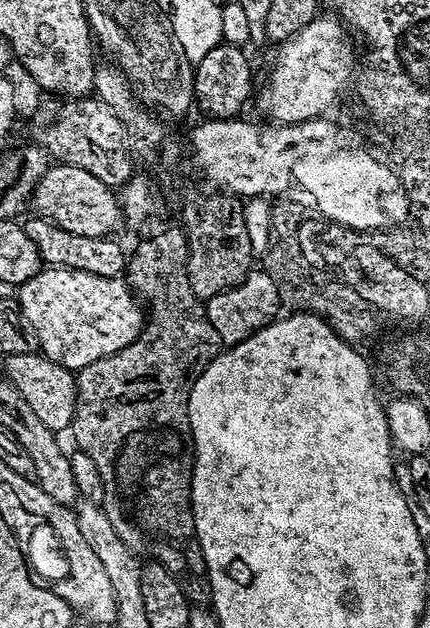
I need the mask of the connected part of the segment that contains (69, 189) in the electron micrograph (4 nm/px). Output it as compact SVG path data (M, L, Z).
M56 162L44 173L33 196L34 214L49 219L69 233L81 233L85 237L107 237L123 219L121 199L112 188L105 186L93 173L68 163Z

